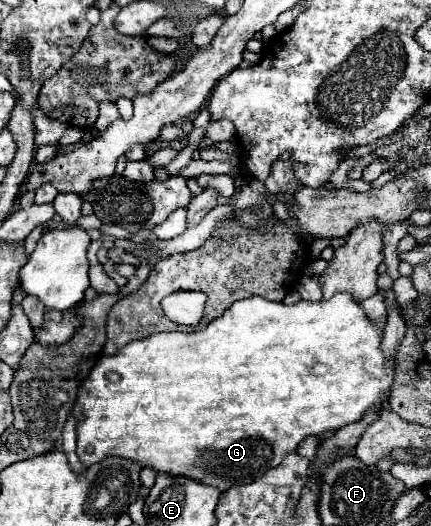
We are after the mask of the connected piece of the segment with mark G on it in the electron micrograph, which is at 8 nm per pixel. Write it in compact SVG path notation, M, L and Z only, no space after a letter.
M338 293L332 299L320 301L298 301L294 305L284 305L276 301L268 301L264 297L250 297L236 301L226 313L202 331L194 333L154 333L142 341L134 341L120 349L114 357L100 357L94 365L86 381L78 389L76 399L76 419L78 419L78 447L76 453L84 465L92 465L102 461L108 455L118 455L136 461L142 467L152 467L156 473L170 473L170 475L184 475L206 485L214 485L220 491L230 487L244 485L250 481L260 479L272 467L278 467L286 453L294 453L300 441L310 435L320 435L324 431L338 431L344 425L360 421L370 409L382 409L388 403L388 395L394 385L394 365L382 353L382 329L368 319L366 311L360 307L358 301L350 293Z

